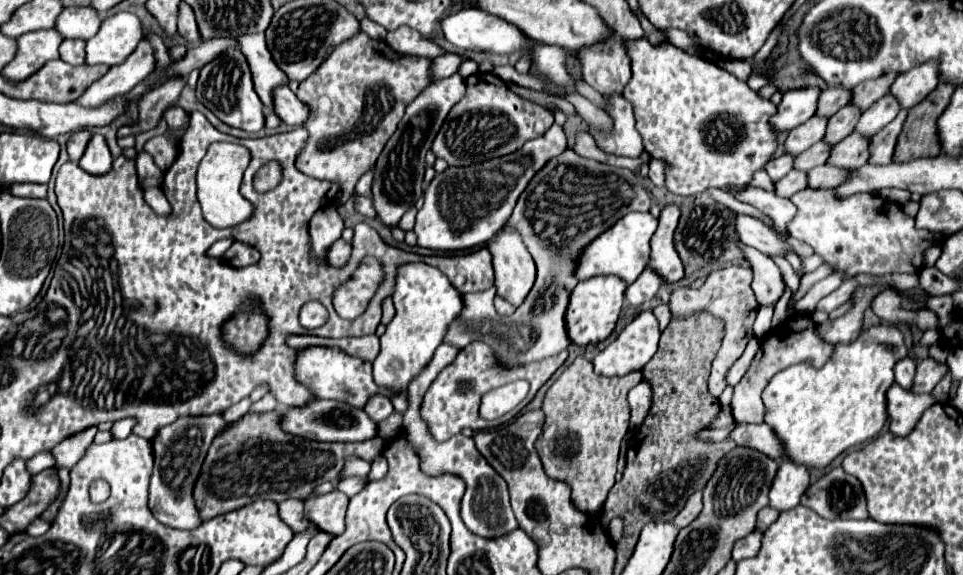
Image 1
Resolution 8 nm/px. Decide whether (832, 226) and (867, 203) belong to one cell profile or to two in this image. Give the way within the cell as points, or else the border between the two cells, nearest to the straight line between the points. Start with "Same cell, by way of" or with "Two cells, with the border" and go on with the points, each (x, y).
Same cell, by way of (830, 218)

